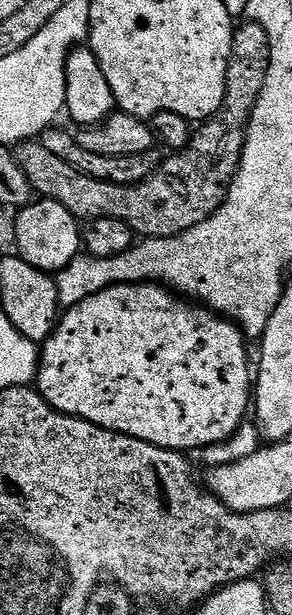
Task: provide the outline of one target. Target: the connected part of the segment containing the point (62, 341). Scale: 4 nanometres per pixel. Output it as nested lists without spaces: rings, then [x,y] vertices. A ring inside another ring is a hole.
[[[156,283],[115,285],[111,289],[103,289],[95,297],[87,297],[87,301],[79,301],[79,305],[68,308],[60,316],[52,337],[40,348],[35,390],[45,398],[47,405],[51,405],[59,413],[86,419],[100,427],[154,443],[157,447],[189,453],[192,447],[204,449],[225,442],[241,428],[242,423],[246,422],[245,410],[248,407],[250,410],[251,407],[251,363],[249,367],[249,351],[245,348],[245,343],[247,344],[246,336],[236,323],[218,315],[216,311],[210,311],[204,305],[194,305],[178,297],[164,285]]]

